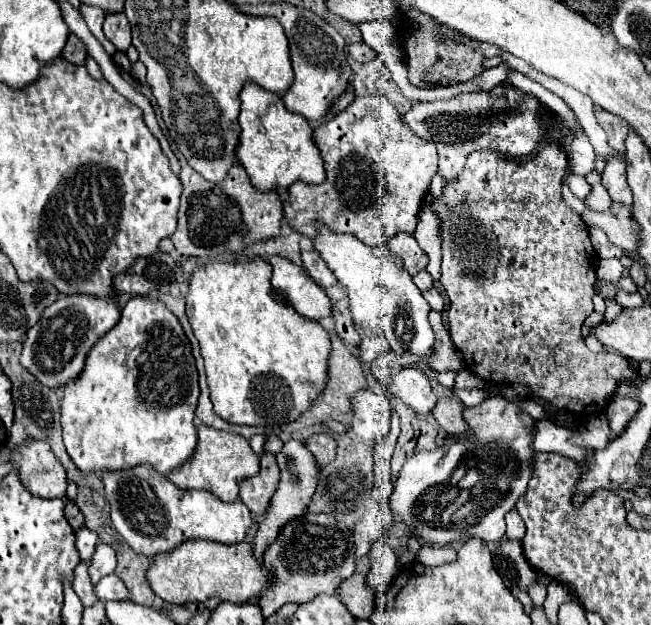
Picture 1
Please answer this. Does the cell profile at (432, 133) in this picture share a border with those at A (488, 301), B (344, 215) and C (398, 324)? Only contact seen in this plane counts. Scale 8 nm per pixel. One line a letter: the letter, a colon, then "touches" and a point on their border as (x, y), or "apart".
A: touches (494, 151)
B: touches (422, 139)
C: apart

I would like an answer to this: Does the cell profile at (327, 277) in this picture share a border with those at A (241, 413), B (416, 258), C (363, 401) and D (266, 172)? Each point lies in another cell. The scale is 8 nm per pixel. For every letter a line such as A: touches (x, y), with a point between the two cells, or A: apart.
A: touches (312, 278)
B: apart
C: apart
D: apart

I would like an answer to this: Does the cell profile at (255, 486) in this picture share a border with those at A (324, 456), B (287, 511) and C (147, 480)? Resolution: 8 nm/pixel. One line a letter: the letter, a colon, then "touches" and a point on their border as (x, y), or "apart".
A: apart
B: touches (276, 486)
C: touches (246, 506)

